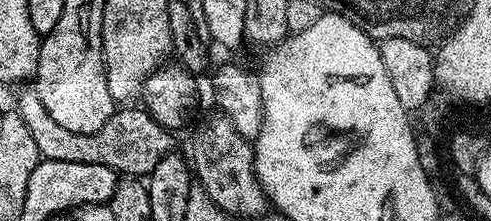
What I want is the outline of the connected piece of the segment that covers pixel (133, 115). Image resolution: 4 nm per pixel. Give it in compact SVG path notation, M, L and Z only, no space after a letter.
M30 88L30 90L20 91L18 106L16 106L17 113L21 114L26 123L30 125L32 140L36 140L36 148L42 158L68 160L68 164L104 164L108 168L118 171L122 176L148 176L156 168L156 164L160 164L160 160L164 160L164 156L171 153L170 138L172 138L172 134L153 118L149 110L134 109L138 108L115 109L114 115L106 121L104 128L100 128L100 132L85 134L84 132L68 132L68 128L56 124L56 120L52 120L52 116L48 116L48 108L44 108L44 104L40 104L37 89Z

